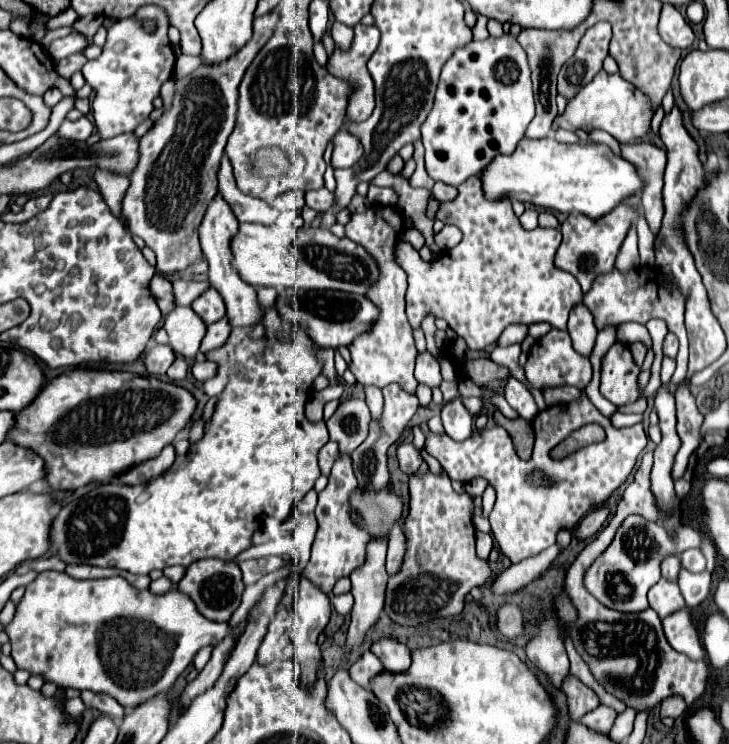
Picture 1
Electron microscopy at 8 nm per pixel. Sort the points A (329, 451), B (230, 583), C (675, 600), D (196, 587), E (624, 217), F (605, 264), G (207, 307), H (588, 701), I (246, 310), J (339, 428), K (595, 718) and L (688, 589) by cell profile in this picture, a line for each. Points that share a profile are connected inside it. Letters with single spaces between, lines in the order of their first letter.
A
B D
C
E F
G
H
I
J
K
L

